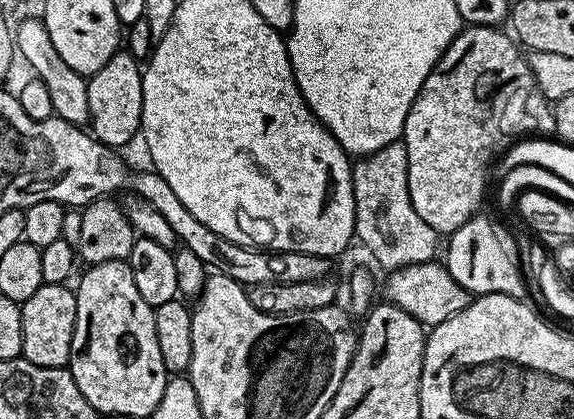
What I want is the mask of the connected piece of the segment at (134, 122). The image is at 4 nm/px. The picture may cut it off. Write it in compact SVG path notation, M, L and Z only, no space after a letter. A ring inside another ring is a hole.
M119 51L100 67L100 71L89 74L88 107L89 132L111 147L123 147L133 137L139 136L142 128L142 69L139 58L129 51Z

